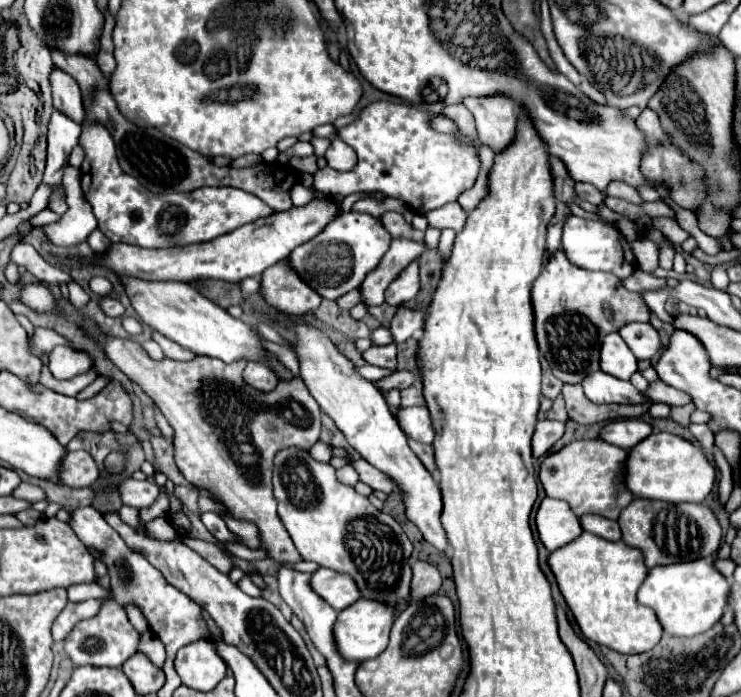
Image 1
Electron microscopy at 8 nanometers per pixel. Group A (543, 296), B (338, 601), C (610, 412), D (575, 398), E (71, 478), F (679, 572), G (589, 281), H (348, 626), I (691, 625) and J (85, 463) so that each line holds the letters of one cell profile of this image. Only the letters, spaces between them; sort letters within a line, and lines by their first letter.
A G
B
C D
E J
F I
H

